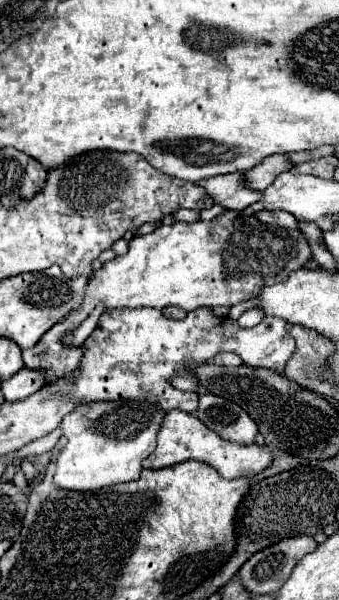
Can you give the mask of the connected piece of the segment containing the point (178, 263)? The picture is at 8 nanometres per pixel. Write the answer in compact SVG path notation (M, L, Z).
M225 211L213 221L179 221L175 225L163 225L153 233L133 237L129 243L131 245L125 255L117 255L93 273L83 307L73 311L65 321L53 325L33 349L23 351L25 365L31 369L45 369L49 383L77 369L81 361L81 347L65 347L61 337L67 331L77 329L77 325L85 321L99 303L105 303L107 309L163 309L177 305L185 311L193 311L197 307L233 307L243 303L249 293L257 293L257 289L265 285L285 281L291 271L305 267L307 261L313 259L309 243L299 229L289 233L289 229L283 227L267 227L265 223L259 225L255 215L243 221L239 211Z

